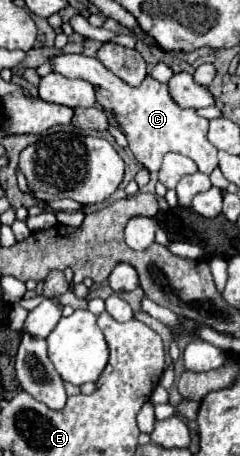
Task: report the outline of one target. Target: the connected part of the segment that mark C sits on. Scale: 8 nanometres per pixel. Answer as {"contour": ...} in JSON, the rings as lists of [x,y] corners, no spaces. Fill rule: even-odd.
{"contour":[[[85,54],[55,56],[51,58],[51,64],[53,70],[63,74],[65,78],[81,78],[95,86],[97,102],[105,112],[113,114],[115,122],[127,138],[128,148],[137,158],[137,162],[145,166],[149,172],[159,170],[161,158],[167,152],[189,156],[203,174],[211,174],[217,168],[217,148],[207,140],[209,120],[201,118],[195,110],[183,110],[181,106],[177,106],[175,100],[169,96],[167,84],[161,84],[147,76],[139,86],[131,88],[109,68],[105,68],[97,58],[89,58]]]}

